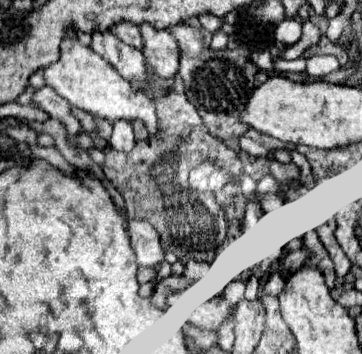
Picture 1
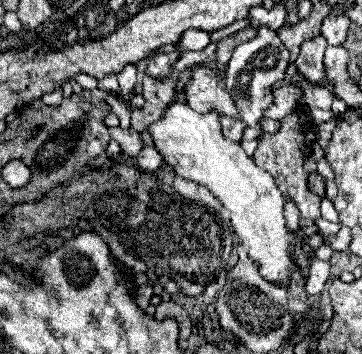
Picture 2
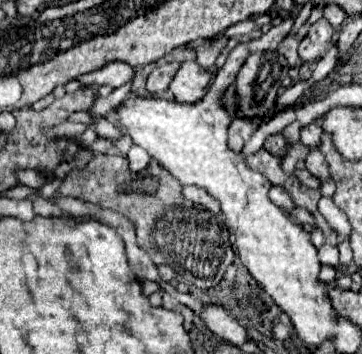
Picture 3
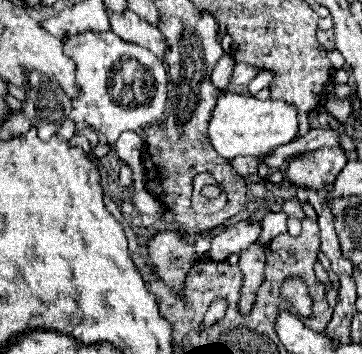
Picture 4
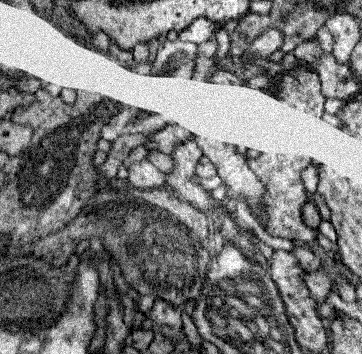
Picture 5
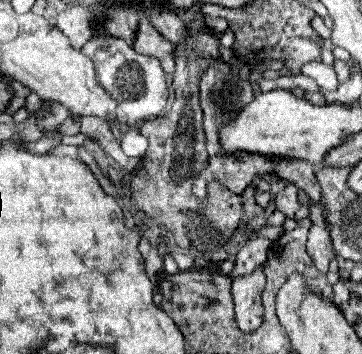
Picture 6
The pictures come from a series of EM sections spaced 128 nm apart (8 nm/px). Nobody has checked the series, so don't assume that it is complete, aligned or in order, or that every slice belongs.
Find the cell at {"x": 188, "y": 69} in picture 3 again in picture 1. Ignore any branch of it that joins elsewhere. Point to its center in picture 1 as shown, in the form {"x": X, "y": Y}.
{"x": 160, "y": 54}

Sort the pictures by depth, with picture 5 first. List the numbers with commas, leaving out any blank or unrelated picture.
5, 2, 3, 1, 6, 4

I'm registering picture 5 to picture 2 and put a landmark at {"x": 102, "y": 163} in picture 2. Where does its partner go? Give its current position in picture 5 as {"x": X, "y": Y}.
{"x": 95, "y": 173}

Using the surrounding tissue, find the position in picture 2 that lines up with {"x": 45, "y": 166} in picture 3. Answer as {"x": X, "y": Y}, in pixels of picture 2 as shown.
{"x": 47, "y": 169}

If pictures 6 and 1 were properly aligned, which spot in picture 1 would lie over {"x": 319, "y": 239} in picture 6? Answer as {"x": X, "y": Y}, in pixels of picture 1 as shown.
{"x": 331, "y": 245}

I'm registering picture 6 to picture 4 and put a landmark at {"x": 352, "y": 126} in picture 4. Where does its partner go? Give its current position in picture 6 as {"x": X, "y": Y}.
{"x": 354, "y": 128}

